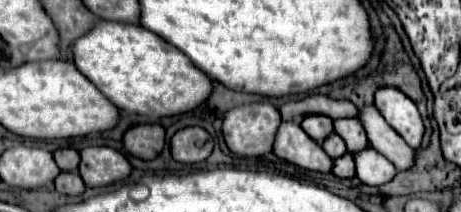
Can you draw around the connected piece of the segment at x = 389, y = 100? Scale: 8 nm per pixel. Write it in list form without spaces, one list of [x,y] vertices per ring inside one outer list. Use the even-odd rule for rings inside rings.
[[[381,86],[375,92],[375,106],[385,116],[387,124],[411,146],[421,146],[423,138],[423,120],[417,112],[417,106],[409,96],[393,86]]]

